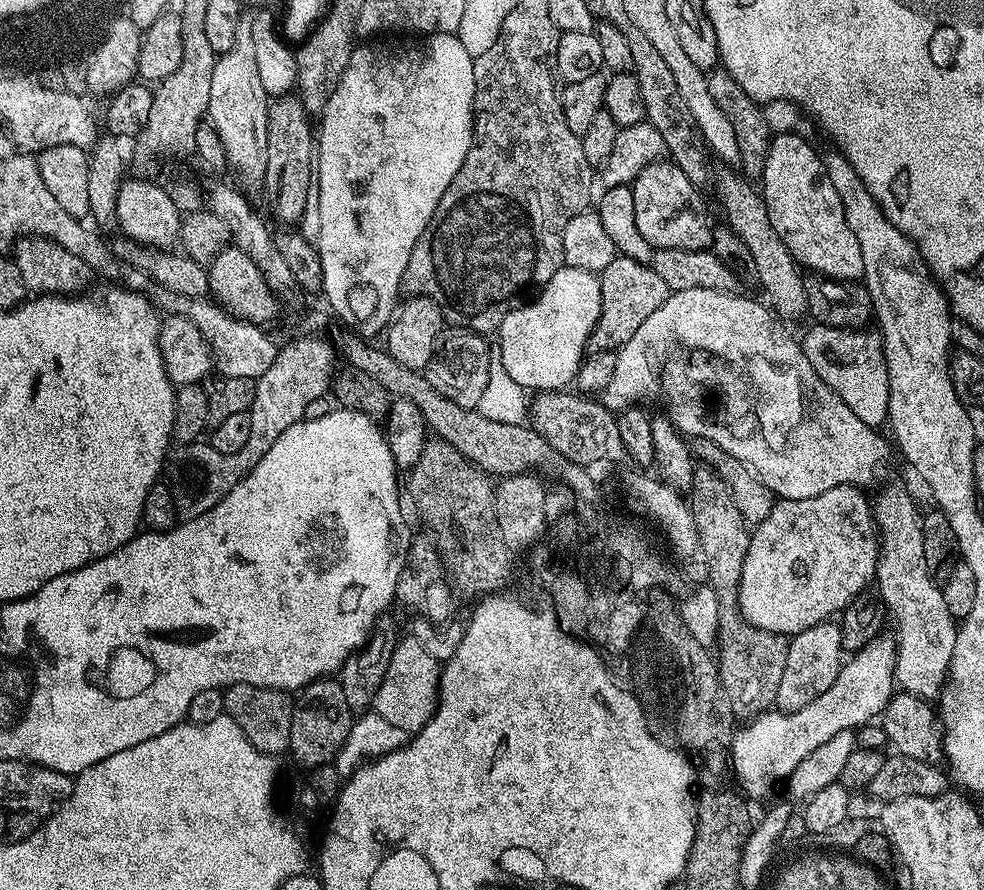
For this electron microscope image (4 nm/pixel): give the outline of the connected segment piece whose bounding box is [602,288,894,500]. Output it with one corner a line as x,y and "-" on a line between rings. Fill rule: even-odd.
705,288
678,290
669,294
666,302
662,302
662,306
658,306
658,310
654,310
654,314
650,314
650,318
646,318
646,322
642,322
642,326
638,326
634,338
630,338
630,342
626,342
616,352
614,378
610,378
610,382
603,390
602,403
607,408
620,410
625,406
635,405
637,402
644,402
640,400
646,399
647,396
657,396
668,407
666,415
681,434
688,438
709,440
722,446
722,450
726,450
726,454
738,458
738,462
742,462
747,468
752,469
756,473
756,477
772,491
773,497
782,500
814,498
814,494
834,490
834,486
843,484
865,486
864,484
870,483
875,476
882,475
892,452
894,456
894,448
889,437
887,435
879,436
852,409
855,407
849,401
844,400
839,392
835,392
830,385
818,378
814,366
810,366
810,358
806,358
801,341
797,337
796,340
792,337
792,332
788,329
791,327
777,316
767,303
759,304
758,301
751,300
748,296
740,295
736,292
719,292

